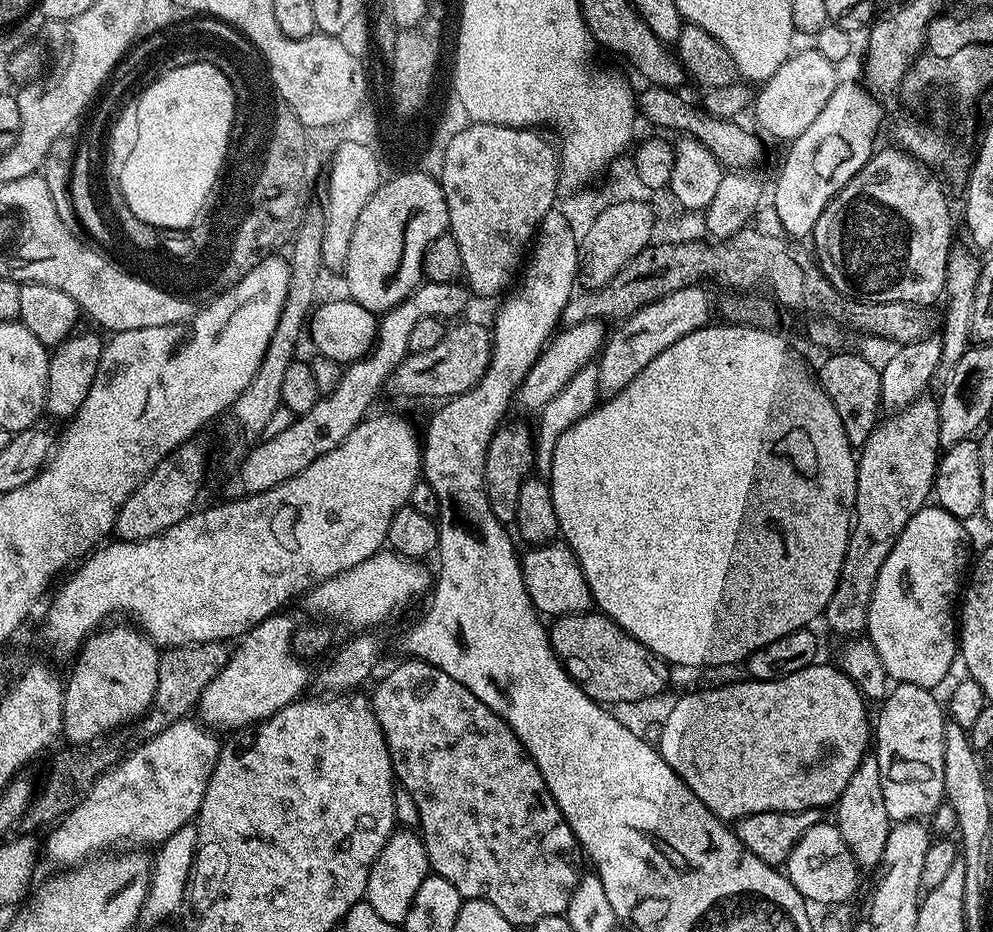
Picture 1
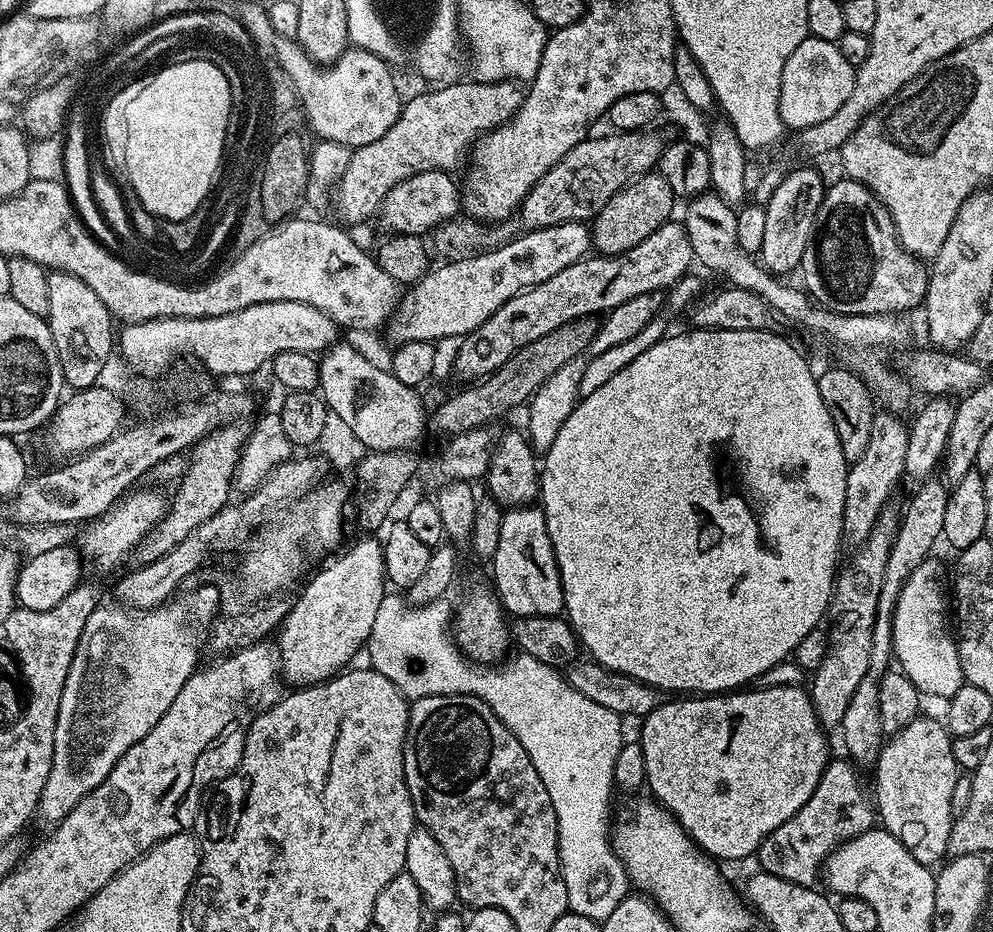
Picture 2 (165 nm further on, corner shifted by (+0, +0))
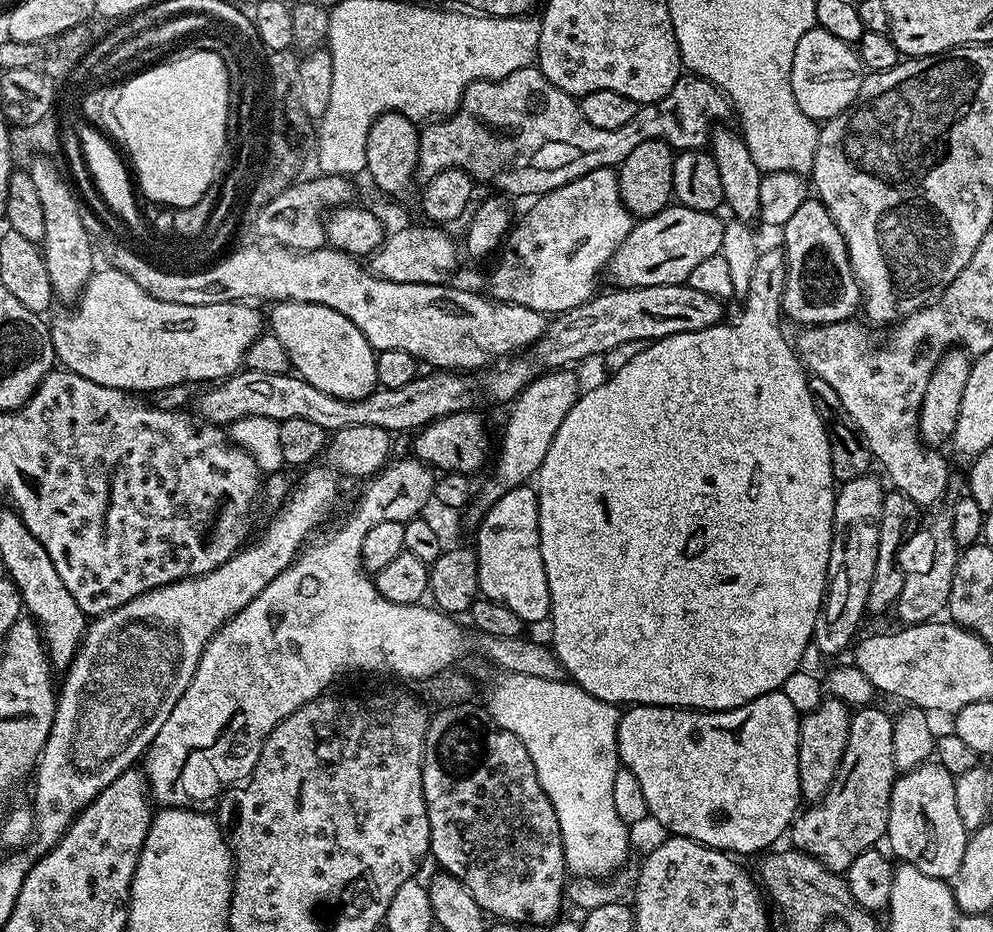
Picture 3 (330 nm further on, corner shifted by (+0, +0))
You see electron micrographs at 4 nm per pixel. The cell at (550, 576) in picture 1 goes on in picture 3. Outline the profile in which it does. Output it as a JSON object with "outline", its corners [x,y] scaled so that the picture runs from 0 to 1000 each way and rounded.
{"outline":[[[527,519],[502,534],[497,543],[483,558],[483,565],[478,568],[477,587],[481,599],[481,624],[483,639],[488,644],[496,644],[522,659],[529,671],[544,670],[556,659],[554,646],[554,624],[550,624],[550,607],[546,603],[546,586],[544,585],[544,548],[542,547],[541,525]]]}

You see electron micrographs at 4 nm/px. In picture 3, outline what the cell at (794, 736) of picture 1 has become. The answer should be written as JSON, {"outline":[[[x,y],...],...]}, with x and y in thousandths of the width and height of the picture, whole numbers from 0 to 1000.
{"outline":[[[785,740],[726,764],[642,755],[625,767],[620,807],[625,821],[642,835],[657,880],[674,888],[676,896],[690,897],[712,910],[750,921],[776,911],[776,906],[797,889],[804,874],[808,863],[804,839],[807,771],[807,765]]]}

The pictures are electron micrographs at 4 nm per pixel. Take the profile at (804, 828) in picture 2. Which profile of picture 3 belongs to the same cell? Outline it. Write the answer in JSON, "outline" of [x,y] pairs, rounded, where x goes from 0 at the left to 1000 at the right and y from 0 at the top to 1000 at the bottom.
{"outline":[[[863,759],[858,764],[852,805],[848,809],[848,818],[844,822],[844,830],[840,839],[827,858],[815,862],[814,868],[811,866],[798,881],[797,909],[801,913],[819,918],[824,925],[828,925],[828,929],[832,929],[838,936],[853,937],[856,925],[860,925],[864,916],[868,916],[874,910],[883,909],[894,895],[896,852],[904,832],[900,818],[900,779],[898,778],[899,769],[893,768],[888,761],[882,759]]]}

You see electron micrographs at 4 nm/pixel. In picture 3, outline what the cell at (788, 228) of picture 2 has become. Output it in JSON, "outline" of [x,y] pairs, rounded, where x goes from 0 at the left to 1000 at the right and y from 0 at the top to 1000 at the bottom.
{"outline":[[[784,265],[766,269],[763,282],[759,285],[759,295],[755,300],[753,317],[748,319],[749,336],[742,348],[726,347],[720,352],[679,358],[666,365],[656,366],[651,376],[640,380],[621,399],[615,400],[605,412],[596,417],[585,420],[584,425],[574,436],[574,444],[562,457],[562,466],[558,466],[558,474],[554,474],[554,483],[550,483],[550,496],[546,496],[542,508],[542,547],[544,548],[544,585],[546,586],[546,603],[550,607],[550,624],[554,624],[554,646],[556,647],[556,687],[554,694],[564,708],[575,733],[581,734],[590,745],[602,749],[606,753],[614,753],[621,758],[639,758],[658,755],[672,760],[700,760],[710,764],[726,764],[747,758],[759,749],[772,742],[785,740],[792,727],[807,716],[806,707],[810,698],[818,691],[818,677],[826,653],[830,651],[830,636],[834,630],[834,604],[836,603],[836,586],[838,585],[838,561],[840,560],[840,539],[842,538],[843,520],[838,513],[838,492],[836,491],[836,474],[834,461],[830,458],[824,440],[820,440],[820,427],[816,427],[814,417],[815,400],[812,398],[801,372],[790,362],[785,353],[788,336],[785,325],[792,307],[792,277]]]}

